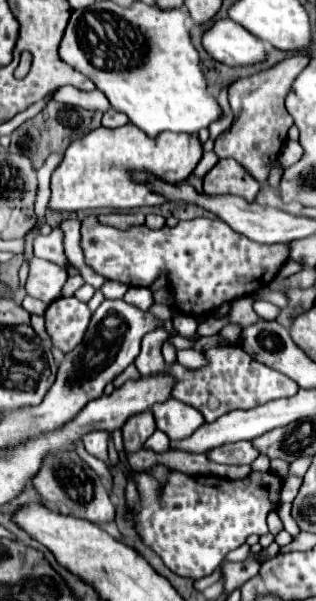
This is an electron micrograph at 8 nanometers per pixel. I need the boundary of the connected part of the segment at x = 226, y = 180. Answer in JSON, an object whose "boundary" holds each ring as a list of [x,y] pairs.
{"boundary":[[[220,159],[204,177],[206,195],[238,195],[252,203],[258,189],[260,183],[232,159]]]}

